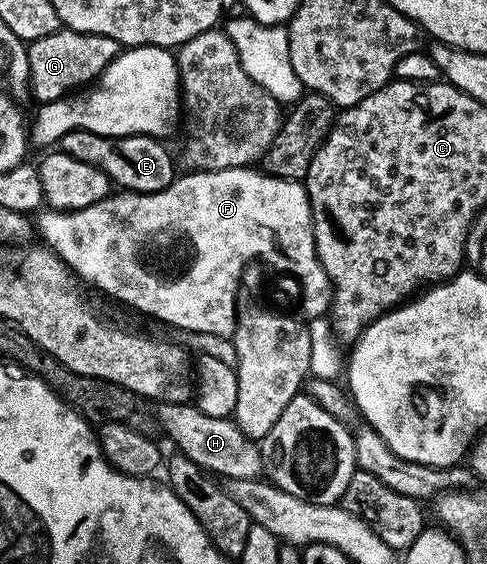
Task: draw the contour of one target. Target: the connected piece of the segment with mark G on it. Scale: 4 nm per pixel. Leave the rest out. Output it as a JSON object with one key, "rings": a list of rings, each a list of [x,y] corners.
{"rings":[[[63,27],[54,31],[50,36],[44,36],[41,40],[36,40],[34,42],[29,43],[28,46],[28,68],[29,68],[29,83],[30,83],[30,92],[33,96],[33,99],[36,98],[38,101],[37,103],[43,104],[45,102],[53,102],[56,99],[60,99],[75,91],[77,88],[83,87],[88,83],[91,83],[93,80],[100,77],[100,74],[108,67],[109,63],[113,61],[120,53],[122,47],[119,42],[116,40],[111,40],[110,37],[106,36],[98,36],[97,34],[88,34],[88,33],[78,33],[76,30],[72,30],[68,27]]]}

